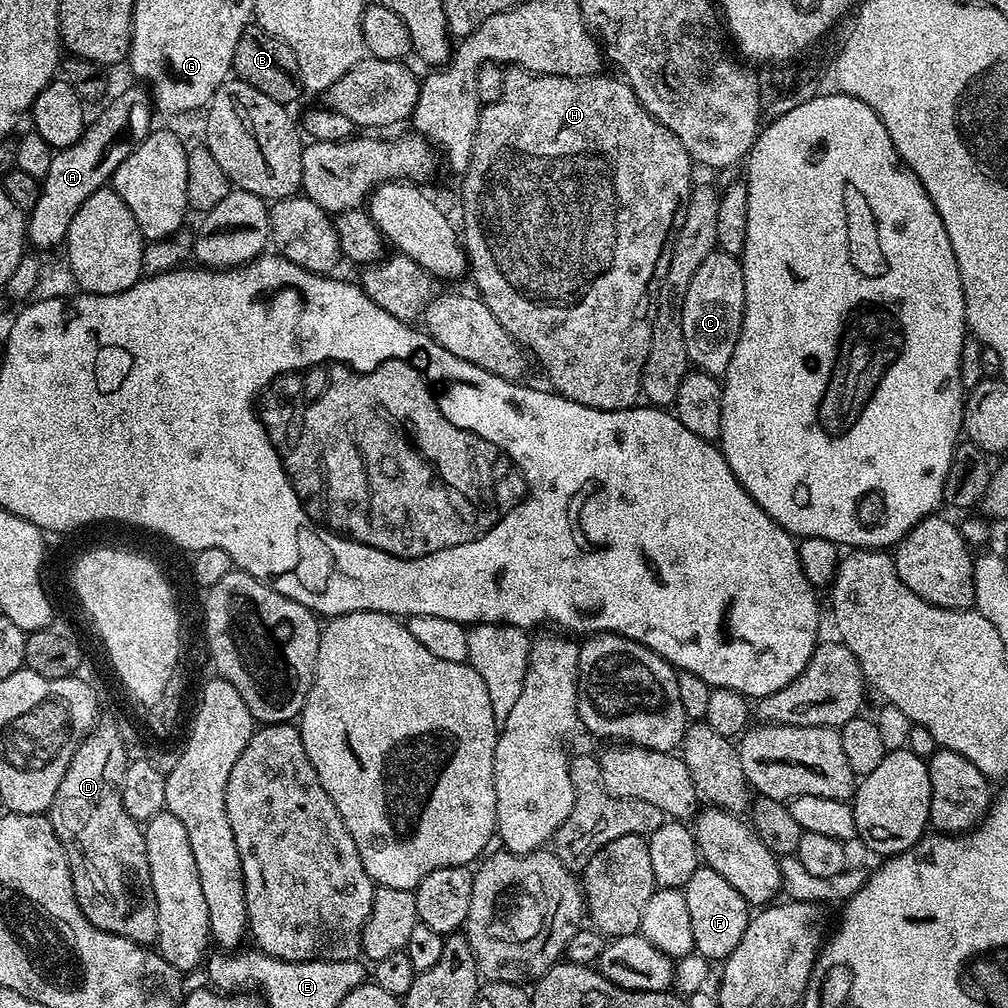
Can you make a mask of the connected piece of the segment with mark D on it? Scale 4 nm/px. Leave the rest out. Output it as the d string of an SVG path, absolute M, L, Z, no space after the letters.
M111 726L100 728L84 748L77 746L66 775L54 794L54 802L46 815L52 821L54 834L68 859L74 882L74 894L82 914L95 928L130 938L135 944L151 945L158 930L158 910L154 898L154 886L150 882L150 846L144 837L141 821L135 820L126 810L122 798L124 775L129 760L124 749L124 740L116 740Z

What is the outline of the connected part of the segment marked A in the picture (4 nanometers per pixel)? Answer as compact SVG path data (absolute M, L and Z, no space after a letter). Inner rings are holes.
M142 86L136 87L140 88L128 88L117 100L110 101L97 114L96 121L93 124L91 121L85 127L83 134L78 138L78 142L74 142L74 146L53 151L50 170L46 170L40 185L38 202L30 209L30 215L26 220L26 240L33 249L44 253L50 251L51 248L58 247L59 244L61 247L68 239L70 222L74 222L74 214L78 214L82 202L86 202L86 198L90 198L90 194L94 194L100 188L105 187L118 170L118 166L122 166L124 159L145 140L149 132L153 131L154 105L149 91Z

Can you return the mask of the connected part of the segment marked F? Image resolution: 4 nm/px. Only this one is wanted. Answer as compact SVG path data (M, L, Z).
M702 866L694 870L690 882L683 888L686 910L690 910L690 931L694 933L694 952L711 962L723 962L738 946L750 919L750 905L722 874Z

